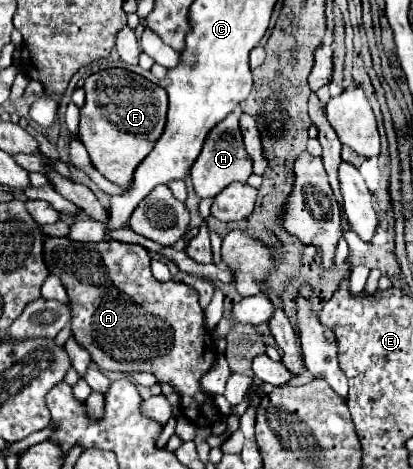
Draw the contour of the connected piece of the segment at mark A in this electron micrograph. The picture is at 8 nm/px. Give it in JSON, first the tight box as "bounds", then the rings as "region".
{"bounds":[43,236,219,426],"region":[[[45,236],[43,238],[43,260],[49,268],[49,274],[57,276],[67,294],[69,294],[69,308],[71,308],[71,332],[73,332],[73,338],[77,340],[79,346],[83,346],[89,354],[91,354],[91,360],[101,368],[101,370],[111,370],[111,372],[127,372],[127,374],[135,374],[135,372],[151,372],[157,380],[161,382],[169,382],[171,386],[175,386],[175,390],[179,392],[181,396],[181,408],[183,408],[183,414],[189,422],[193,424],[199,424],[199,426],[211,426],[217,418],[219,418],[219,412],[215,408],[215,402],[209,394],[205,394],[201,388],[199,388],[199,380],[201,376],[211,368],[211,364],[215,362],[217,358],[217,350],[215,350],[215,344],[213,344],[213,338],[211,334],[201,328],[203,326],[203,310],[199,306],[199,300],[197,300],[197,292],[195,288],[183,284],[183,282],[159,282],[153,278],[151,274],[151,268],[149,268],[149,254],[143,246],[139,244],[123,244],[123,242],[117,242],[117,240],[107,240],[107,242],[99,242],[99,244],[81,244],[81,242],[73,242],[69,238],[53,238],[53,236]]]}

